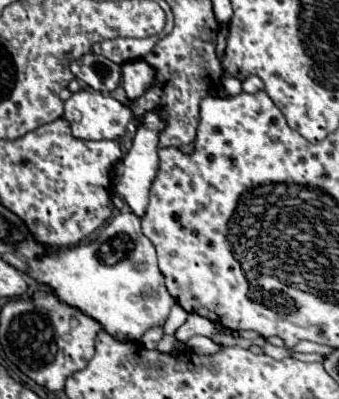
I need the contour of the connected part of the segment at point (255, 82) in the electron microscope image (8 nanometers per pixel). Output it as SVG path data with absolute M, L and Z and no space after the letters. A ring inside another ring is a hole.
M248 75L246 79L244 79L244 83L242 83L242 89L246 91L246 93L256 93L256 91L260 91L264 87L264 83L262 83L262 79L258 77L258 75Z

